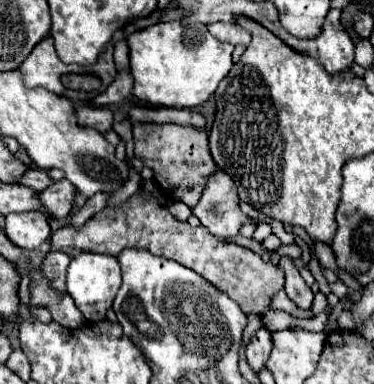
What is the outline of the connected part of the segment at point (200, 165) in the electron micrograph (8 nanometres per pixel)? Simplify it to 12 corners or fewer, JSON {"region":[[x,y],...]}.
{"region":[[133,125],[165,197],[197,205],[217,169],[207,131]]}

